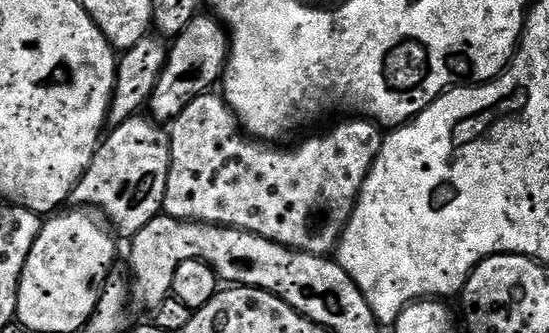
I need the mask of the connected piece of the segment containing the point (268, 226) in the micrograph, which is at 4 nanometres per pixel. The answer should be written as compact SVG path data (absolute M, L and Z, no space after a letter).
M208 90L206 92L201 93L197 98L193 98L193 102L189 102L189 106L185 106L185 110L181 110L181 114L177 114L177 118L171 121L169 125L169 135L171 138L171 161L169 162L169 178L165 182L165 198L163 199L163 212L166 215L172 216L173 218L177 218L178 220L196 220L199 224L226 224L229 228L240 228L241 230L245 230L246 232L252 232L253 234L257 234L261 238L269 238L273 242L277 242L278 244L284 244L287 248L292 248L294 252L308 252L309 254L313 254L314 256L327 256L328 254L334 253L336 251L339 235L343 233L343 227L349 222L349 218L353 214L353 210L355 209L355 203L359 201L359 191L361 190L361 186L365 182L365 178L369 174L369 170L373 166L373 162L377 158L377 154L381 150L381 146L383 145L384 133L381 131L380 125L376 124L374 120L368 120L366 118L347 118L344 124L339 124L336 128L331 128L328 132L323 132L320 136L311 136L308 140L303 140L300 142L296 148L279 148L283 146L276 146L271 142L264 142L262 140L254 139L247 135L246 132L243 131L239 119L235 117L234 110L229 107L227 101L223 99L222 95L216 94L214 91Z

